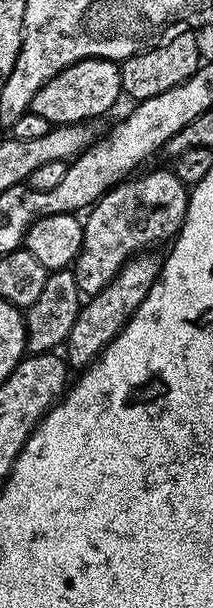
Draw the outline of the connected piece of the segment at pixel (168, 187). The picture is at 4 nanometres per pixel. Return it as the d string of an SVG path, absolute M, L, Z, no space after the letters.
M172 168L153 169L142 177L134 176L108 189L100 199L84 214L83 217L83 247L79 251L77 260L71 268L75 275L75 283L79 291L90 298L103 291L107 283L117 278L118 271L139 253L146 252L150 247L157 247L160 241L168 242L176 238L181 232L181 224L185 221L185 212L189 206L190 190L180 181Z

